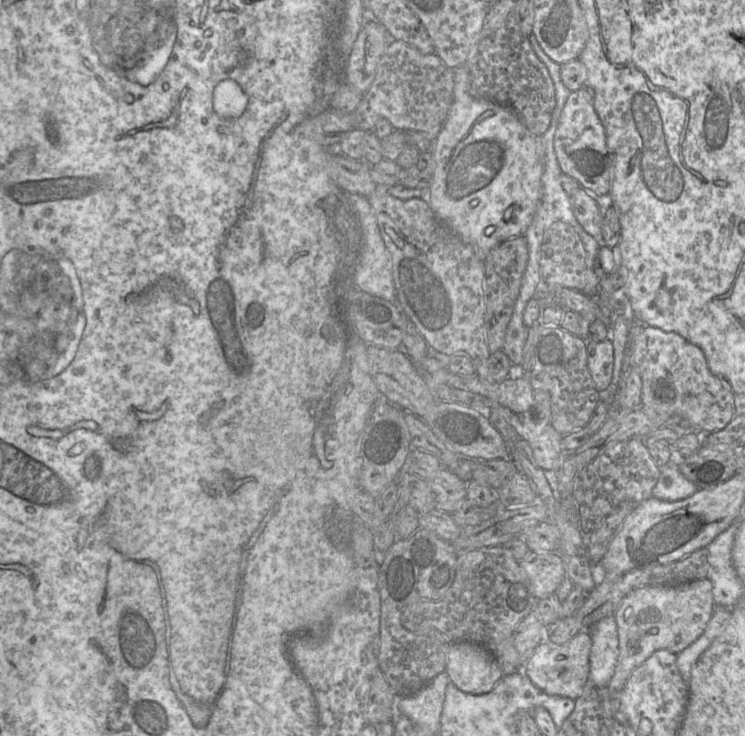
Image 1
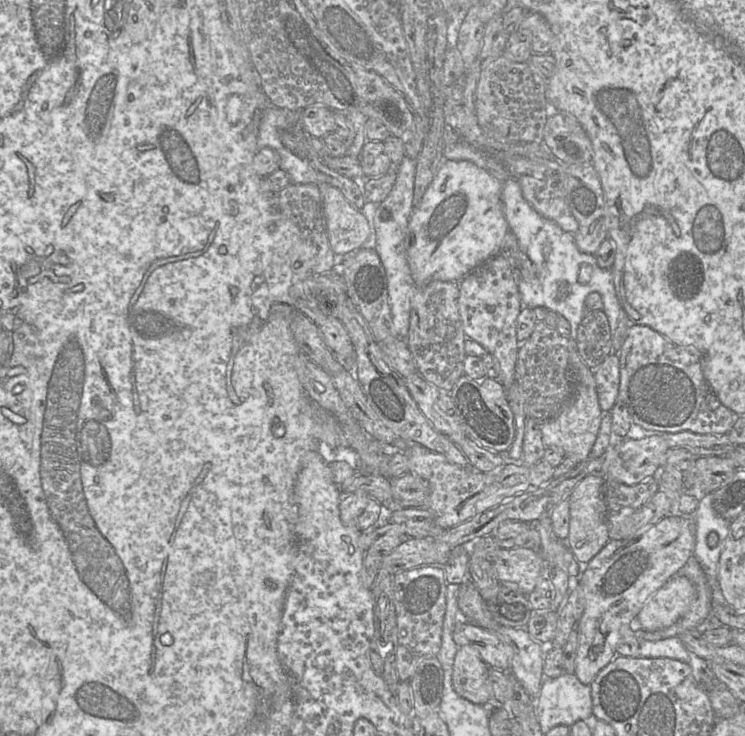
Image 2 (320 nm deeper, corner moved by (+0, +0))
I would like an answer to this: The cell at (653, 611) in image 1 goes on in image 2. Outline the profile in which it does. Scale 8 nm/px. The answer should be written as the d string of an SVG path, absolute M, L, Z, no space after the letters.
M673 576L643 606L635 620L639 629L652 632L679 621L696 598L696 589L684 576Z

